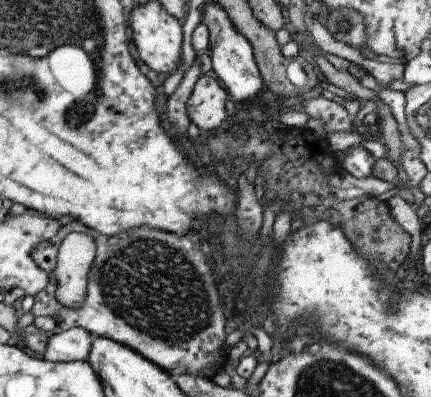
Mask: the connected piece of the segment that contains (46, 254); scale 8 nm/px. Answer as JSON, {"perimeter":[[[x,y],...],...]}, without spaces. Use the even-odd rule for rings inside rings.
{"perimeter":[[[74,220],[60,226],[53,238],[36,245],[30,257],[35,266],[46,275],[42,290],[33,297],[34,304],[30,310],[33,317],[52,318],[57,323],[59,331],[79,327],[92,336],[108,337],[138,352],[172,376],[193,373],[215,380],[220,374],[226,359],[227,348],[222,347],[226,333],[210,268],[206,266],[206,260],[198,248],[196,234],[174,238],[166,232],[136,228],[134,232],[124,232],[106,238],[96,232],[90,232],[90,228],[82,228],[82,224]],[[70,232],[94,234],[94,244],[96,244],[96,256],[87,275],[84,299],[78,307],[73,308],[60,305],[55,300],[55,281],[49,276],[49,272],[54,270],[57,262],[59,245]]]}

